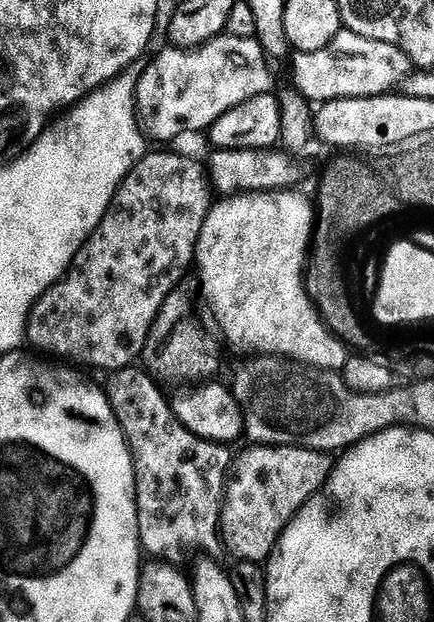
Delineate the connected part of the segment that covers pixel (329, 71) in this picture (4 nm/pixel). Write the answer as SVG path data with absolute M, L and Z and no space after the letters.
M345 29L325 49L312 55L297 52L294 58L293 84L312 103L384 95L395 88L396 75L411 76L414 71L413 63L399 47L360 37Z

